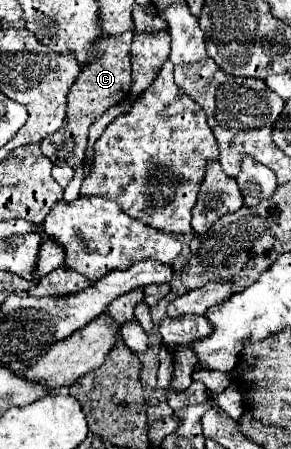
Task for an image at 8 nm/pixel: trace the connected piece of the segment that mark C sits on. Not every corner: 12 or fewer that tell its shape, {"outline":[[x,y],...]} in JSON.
{"outline":[[132,32],[100,38],[40,142],[56,166],[84,160],[88,128],[130,90]]}

